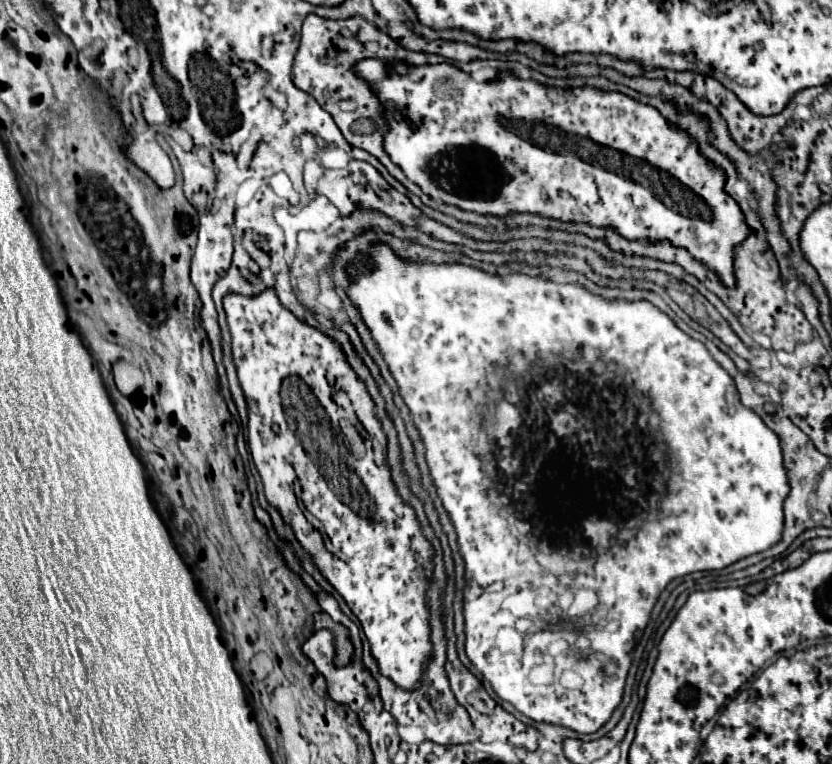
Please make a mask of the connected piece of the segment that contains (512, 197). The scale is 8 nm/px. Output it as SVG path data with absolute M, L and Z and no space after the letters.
M365 59L365 61L359 61L355 65L355 71L357 71L357 75L367 79L375 87L379 101L385 107L385 117L389 119L389 131L385 135L385 151L389 153L393 163L397 163L405 171L405 175L413 183L417 183L433 199L439 199L439 201L445 201L449 205L457 205L465 211L475 211L475 213L507 215L507 213L529 211L529 213L539 213L539 215L561 219L561 221L587 221L587 223L597 225L597 227L613 227L617 233L621 233L627 239L653 239L653 241L669 239L673 245L685 247L697 261L705 263L709 269L719 273L719 277L723 279L725 285L731 287L735 283L733 247L739 245L751 233L751 229L743 221L743 213L741 213L739 205L723 191L723 185L725 185L723 171L719 171L711 163L707 163L699 155L697 143L689 135L685 135L683 131L671 129L655 107L637 103L631 97L621 95L621 93L605 93L605 91L597 91L591 87L571 89L571 91L555 89L555 87L543 87L535 81L517 79L511 73L499 73L495 81L477 83L477 81L473 81L473 77L455 69L449 63L425 65L425 67L413 67L413 65L397 63L393 67L393 71L387 73L383 61Z

